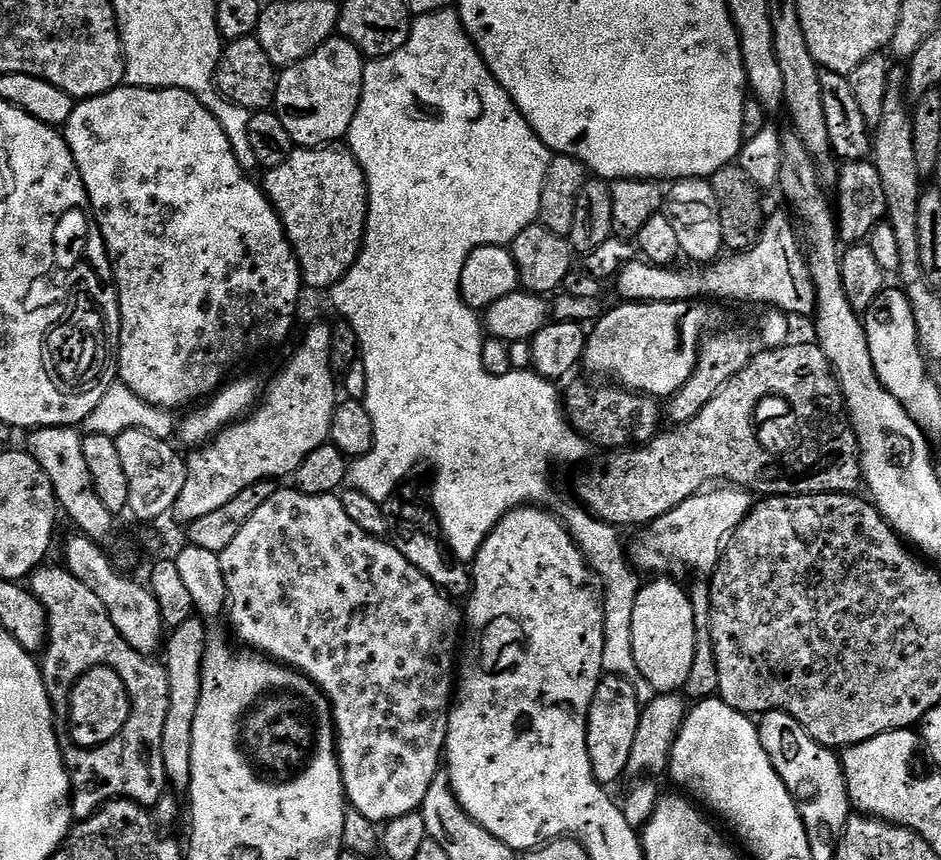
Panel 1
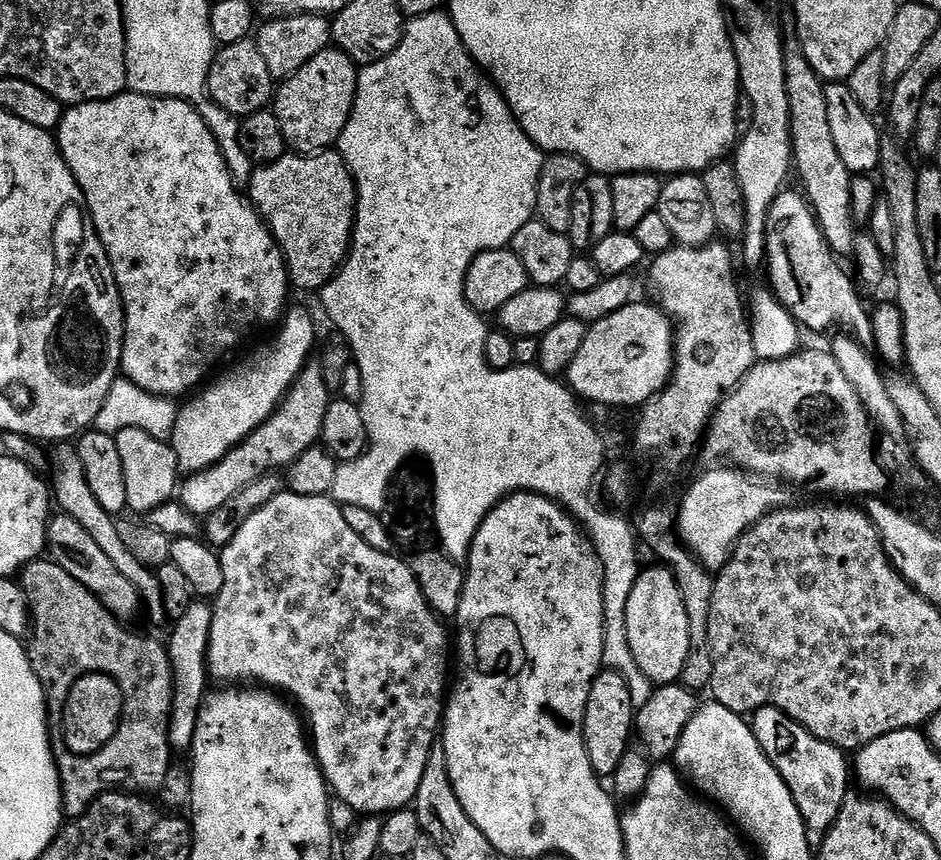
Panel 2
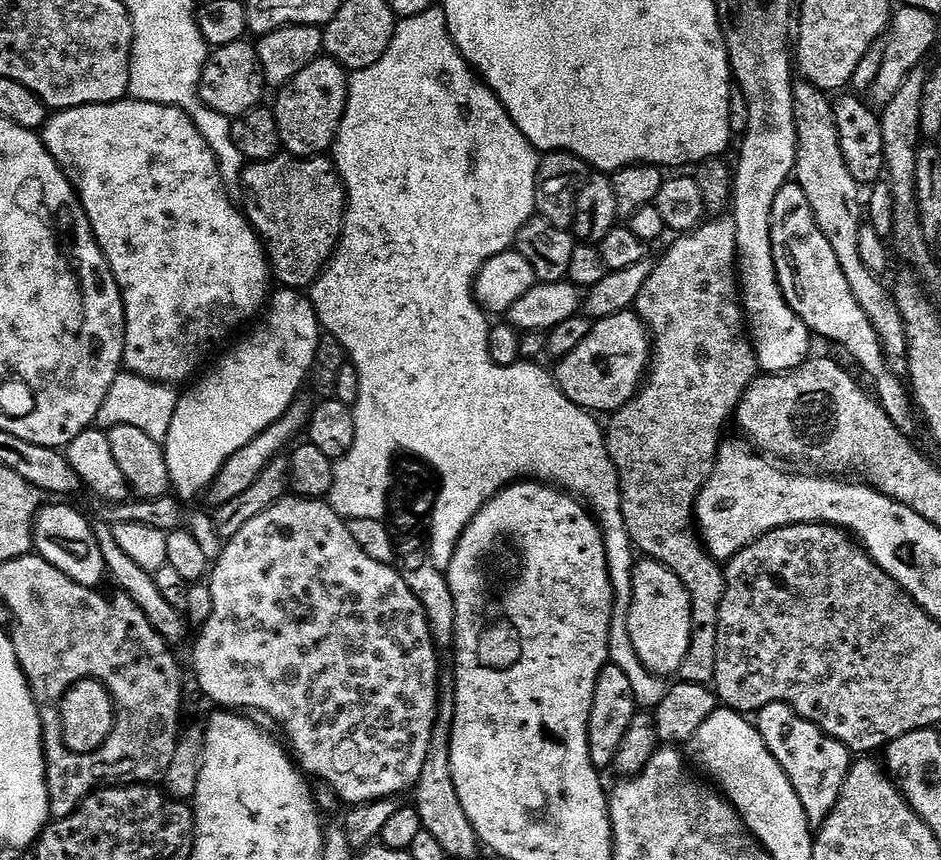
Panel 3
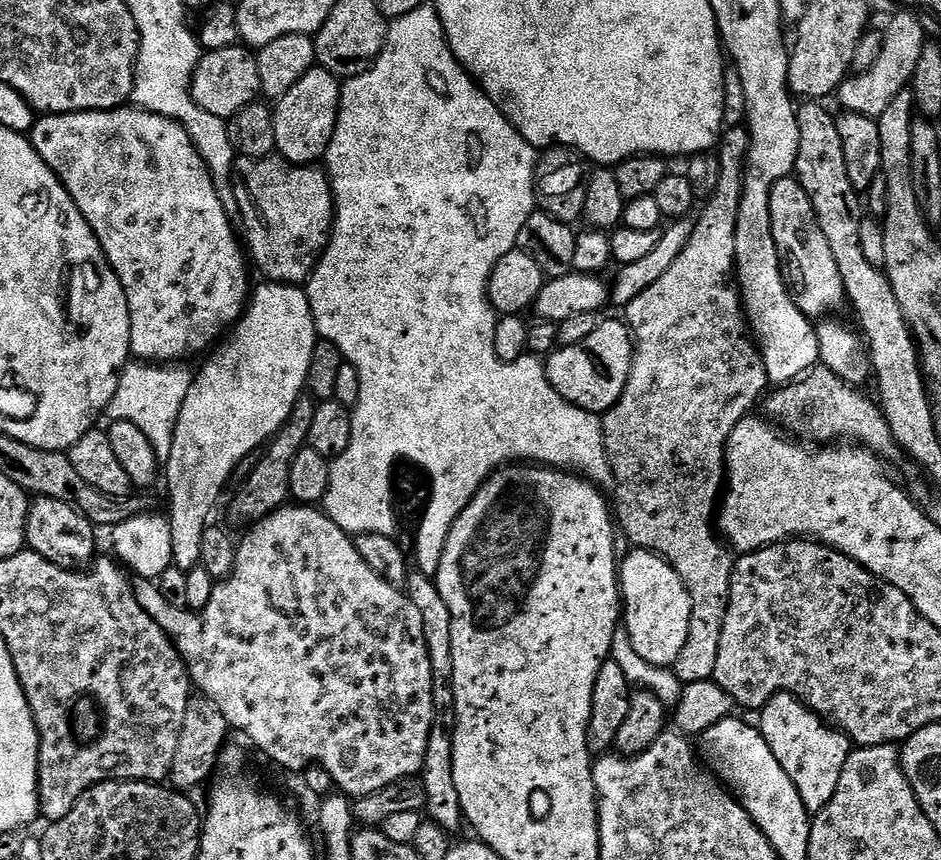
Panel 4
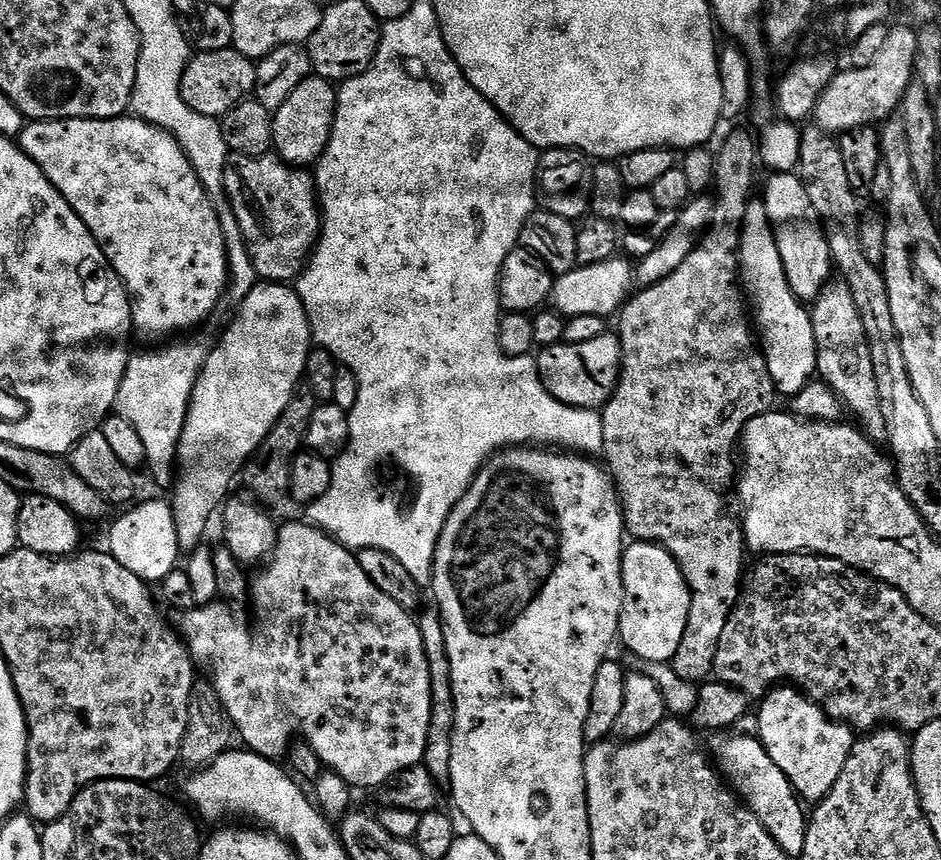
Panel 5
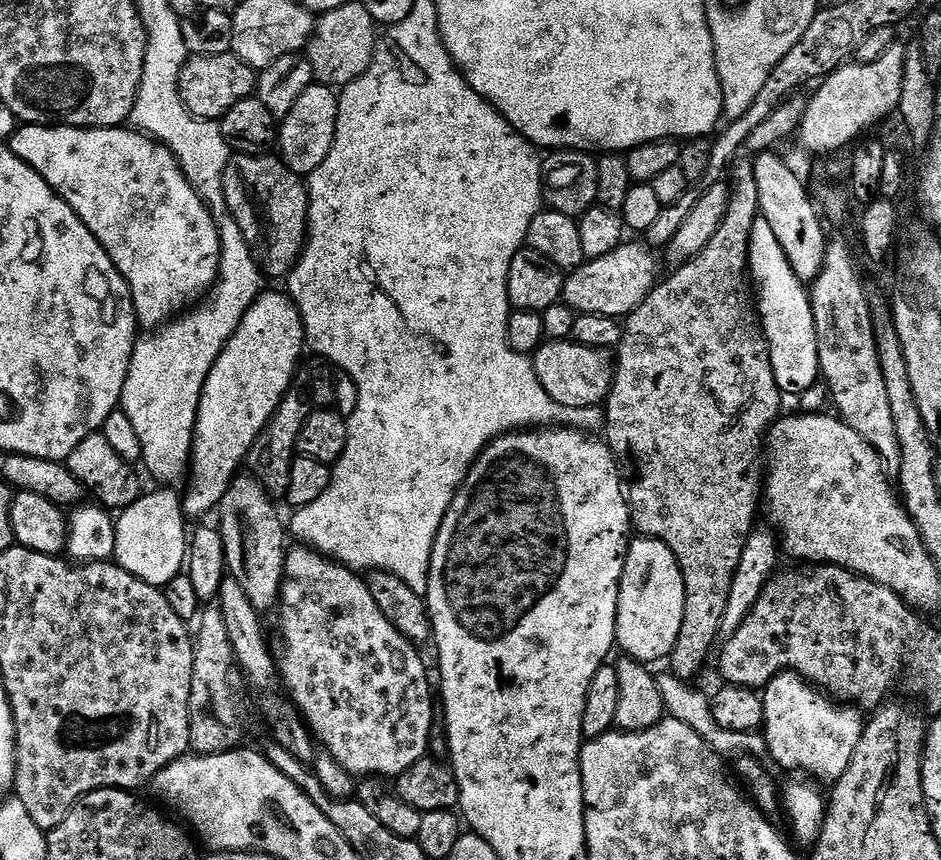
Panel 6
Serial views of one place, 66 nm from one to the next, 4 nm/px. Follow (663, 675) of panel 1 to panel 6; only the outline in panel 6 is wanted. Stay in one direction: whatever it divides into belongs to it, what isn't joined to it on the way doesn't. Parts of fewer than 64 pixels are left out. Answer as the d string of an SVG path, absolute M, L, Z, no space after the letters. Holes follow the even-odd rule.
M636 538L629 543L628 556L624 560L624 573L620 579L620 593L618 594L618 614L616 615L616 644L624 651L625 657L639 660L641 664L649 666L655 665L655 660L667 661L674 650L674 642L678 642L678 630L682 630L682 614L686 606L686 590L684 589L684 579L680 564L676 561L676 555L662 541L655 538Z

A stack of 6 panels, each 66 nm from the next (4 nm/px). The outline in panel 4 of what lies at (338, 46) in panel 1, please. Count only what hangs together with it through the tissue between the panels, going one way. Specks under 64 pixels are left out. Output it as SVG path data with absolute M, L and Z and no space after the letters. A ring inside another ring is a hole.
M313 66L304 77L279 100L275 101L274 138L276 152L292 164L312 166L328 151L332 135L336 129L336 119L340 109L341 81L326 69Z

